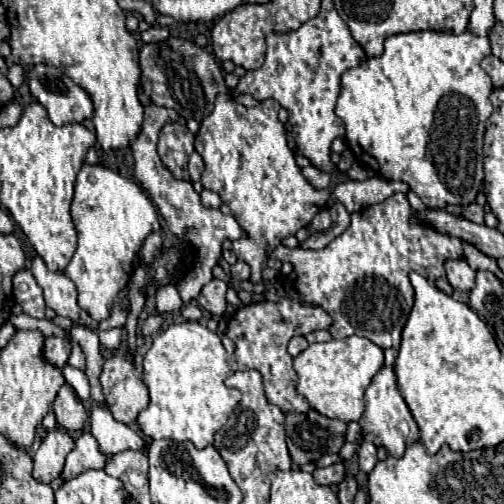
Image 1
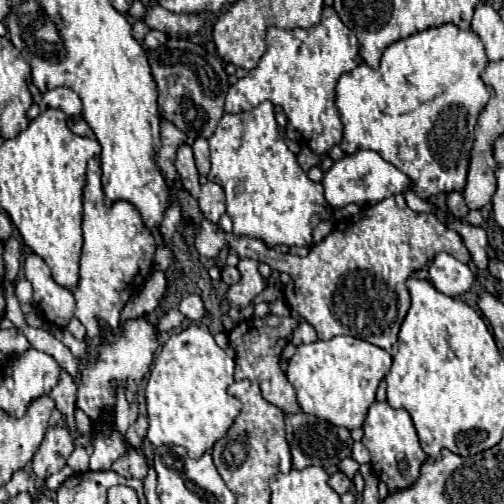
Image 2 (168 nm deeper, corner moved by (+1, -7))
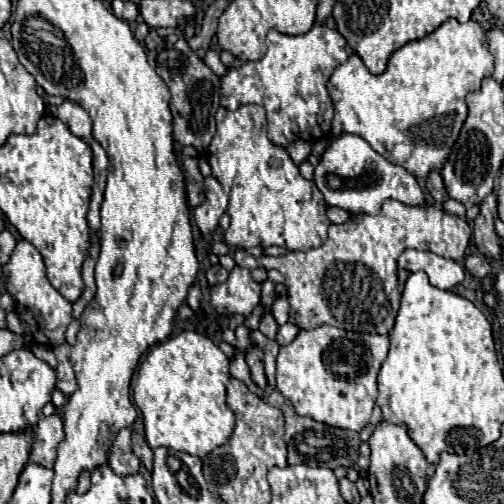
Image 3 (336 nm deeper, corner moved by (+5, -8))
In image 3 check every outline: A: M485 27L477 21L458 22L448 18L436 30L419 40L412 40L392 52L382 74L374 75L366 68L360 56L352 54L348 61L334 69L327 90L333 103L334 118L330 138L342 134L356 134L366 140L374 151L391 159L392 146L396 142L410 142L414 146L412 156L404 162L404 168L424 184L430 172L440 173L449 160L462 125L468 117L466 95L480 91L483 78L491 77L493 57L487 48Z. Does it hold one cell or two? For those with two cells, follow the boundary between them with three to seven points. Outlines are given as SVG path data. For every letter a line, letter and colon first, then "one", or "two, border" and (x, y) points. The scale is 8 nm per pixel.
A: one

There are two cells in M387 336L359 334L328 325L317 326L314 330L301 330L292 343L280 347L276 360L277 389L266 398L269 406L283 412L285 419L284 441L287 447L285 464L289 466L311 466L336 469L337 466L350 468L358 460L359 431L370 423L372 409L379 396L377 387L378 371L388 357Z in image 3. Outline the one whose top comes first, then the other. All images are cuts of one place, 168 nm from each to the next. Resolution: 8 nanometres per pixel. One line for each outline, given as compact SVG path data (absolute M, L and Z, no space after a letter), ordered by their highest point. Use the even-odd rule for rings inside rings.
M328 325L314 330L301 330L292 343L280 347L276 360L276 385L279 392L288 398L298 416L310 416L333 428L359 432L370 423L372 409L379 396L378 371L388 357L387 336L359 334Z
M278 389L272 391L272 394L266 398L269 406L275 406L283 412L285 419L284 441L287 447L287 459L285 464L289 466L311 466L315 468L331 468L336 469L337 466L350 468L358 460L359 447L361 440L359 432L345 430L342 428L333 428L323 422L317 422L310 416L298 416L294 411L294 407L288 398L284 398Z

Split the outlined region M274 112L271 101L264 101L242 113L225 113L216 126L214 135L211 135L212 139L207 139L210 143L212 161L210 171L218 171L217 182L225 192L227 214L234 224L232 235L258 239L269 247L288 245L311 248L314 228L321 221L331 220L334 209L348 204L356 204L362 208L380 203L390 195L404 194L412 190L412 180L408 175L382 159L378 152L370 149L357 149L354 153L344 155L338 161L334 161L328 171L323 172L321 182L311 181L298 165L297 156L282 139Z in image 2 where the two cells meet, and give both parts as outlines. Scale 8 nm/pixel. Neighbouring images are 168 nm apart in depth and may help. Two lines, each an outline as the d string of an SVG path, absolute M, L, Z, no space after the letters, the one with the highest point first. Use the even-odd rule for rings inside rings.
M264 101L242 113L225 113L214 135L211 135L212 139L207 139L212 161L210 171L218 171L217 182L225 192L227 214L234 224L232 235L258 239L269 247L288 245L311 248L314 228L321 221L331 220L334 209L326 202L321 182L311 181L298 165L297 156L290 151L278 131L274 112L271 101Z
M357 149L354 153L346 154L338 161L334 161L332 167L323 172L321 185L324 188L326 202L333 209L342 208L348 204L356 204L362 208L380 203L390 195L404 194L412 190L412 180L408 175L382 159L378 152L370 149Z

